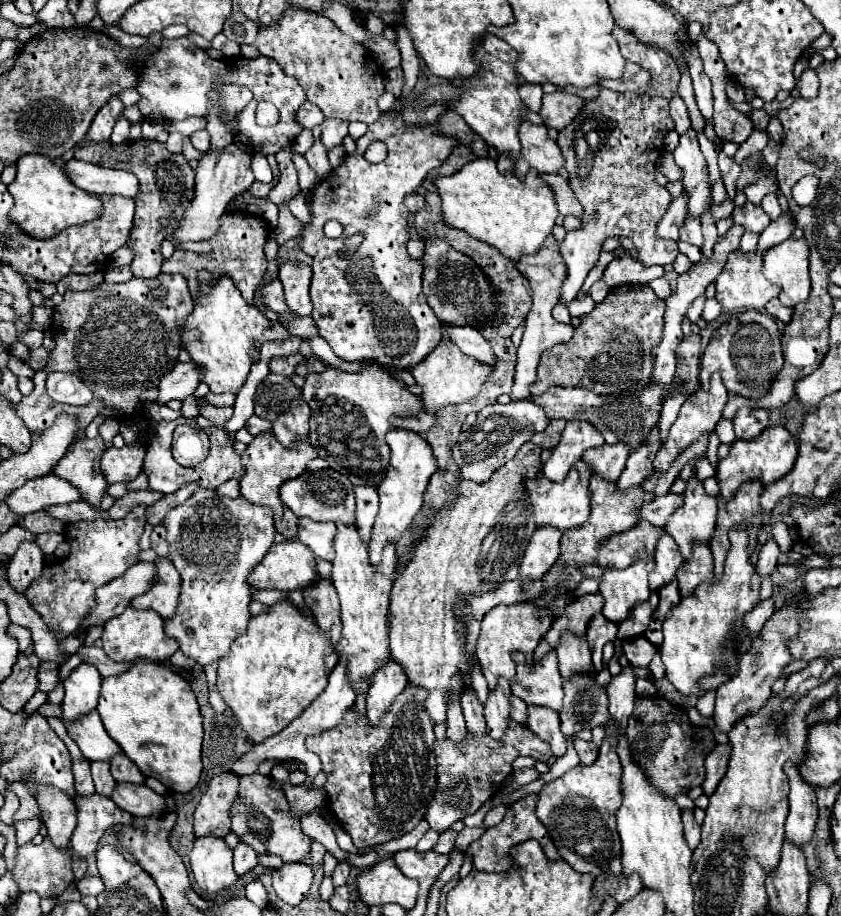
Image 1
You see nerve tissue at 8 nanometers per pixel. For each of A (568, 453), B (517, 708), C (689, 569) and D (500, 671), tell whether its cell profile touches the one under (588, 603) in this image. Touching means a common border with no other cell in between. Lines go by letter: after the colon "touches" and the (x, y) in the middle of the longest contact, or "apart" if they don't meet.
A: apart
B: apart
C: apart
D: touches (549, 629)

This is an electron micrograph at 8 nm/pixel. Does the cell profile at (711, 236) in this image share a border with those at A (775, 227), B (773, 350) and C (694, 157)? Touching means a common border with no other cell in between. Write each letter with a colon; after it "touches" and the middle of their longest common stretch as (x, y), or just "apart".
A: apart
B: apart
C: touches (705, 208)

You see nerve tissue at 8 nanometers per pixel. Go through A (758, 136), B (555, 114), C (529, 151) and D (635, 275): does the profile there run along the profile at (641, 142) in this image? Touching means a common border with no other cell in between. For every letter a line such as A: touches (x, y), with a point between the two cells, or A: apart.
A: apart
B: touches (575, 116)
C: touches (561, 152)
D: touches (649, 265)

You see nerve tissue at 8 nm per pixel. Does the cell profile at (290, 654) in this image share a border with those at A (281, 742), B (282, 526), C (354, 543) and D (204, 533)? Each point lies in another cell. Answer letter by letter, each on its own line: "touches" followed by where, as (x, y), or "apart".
A: touches (306, 706)
B: apart
C: touches (336, 653)
D: touches (234, 640)

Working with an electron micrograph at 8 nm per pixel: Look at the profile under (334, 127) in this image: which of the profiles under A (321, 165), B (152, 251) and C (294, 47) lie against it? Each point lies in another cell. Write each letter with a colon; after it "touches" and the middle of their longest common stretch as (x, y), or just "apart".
A: touches (322, 141)
B: apart
C: touches (337, 119)

